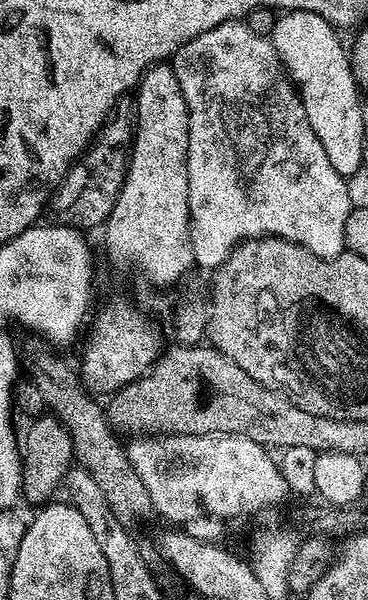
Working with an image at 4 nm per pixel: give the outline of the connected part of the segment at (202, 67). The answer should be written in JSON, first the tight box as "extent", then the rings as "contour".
{"extent":[173,21,352,272],"contour":[[[246,21],[226,22],[217,24],[217,28],[209,28],[201,36],[189,40],[175,53],[173,59],[175,75],[181,83],[181,92],[185,96],[185,104],[189,112],[189,156],[187,167],[189,168],[189,236],[193,244],[193,256],[195,266],[204,266],[208,272],[218,270],[219,266],[231,255],[232,250],[240,242],[246,242],[249,238],[265,238],[274,236],[295,242],[305,247],[309,252],[316,254],[318,258],[335,258],[344,253],[347,241],[345,240],[345,220],[349,220],[349,212],[352,204],[349,200],[349,188],[347,179],[343,178],[329,164],[329,156],[325,156],[325,148],[321,148],[321,140],[317,140],[317,132],[309,128],[309,116],[305,116],[303,101],[299,99],[299,92],[295,89],[286,70],[283,69],[283,61],[277,56],[275,44],[271,38],[257,36],[252,32]]]}

